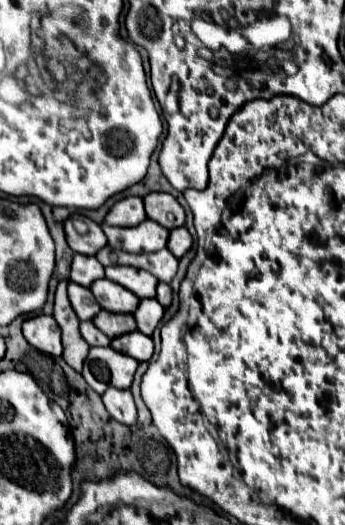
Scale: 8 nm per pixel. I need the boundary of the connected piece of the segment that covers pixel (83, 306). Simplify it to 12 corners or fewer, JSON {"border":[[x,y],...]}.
{"border":[[70,281],[68,297],[80,321],[100,311],[88,287]]}

